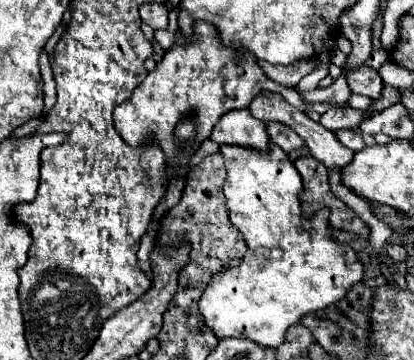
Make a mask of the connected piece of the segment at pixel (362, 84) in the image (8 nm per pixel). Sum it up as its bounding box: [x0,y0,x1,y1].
[347,66,383,100]

